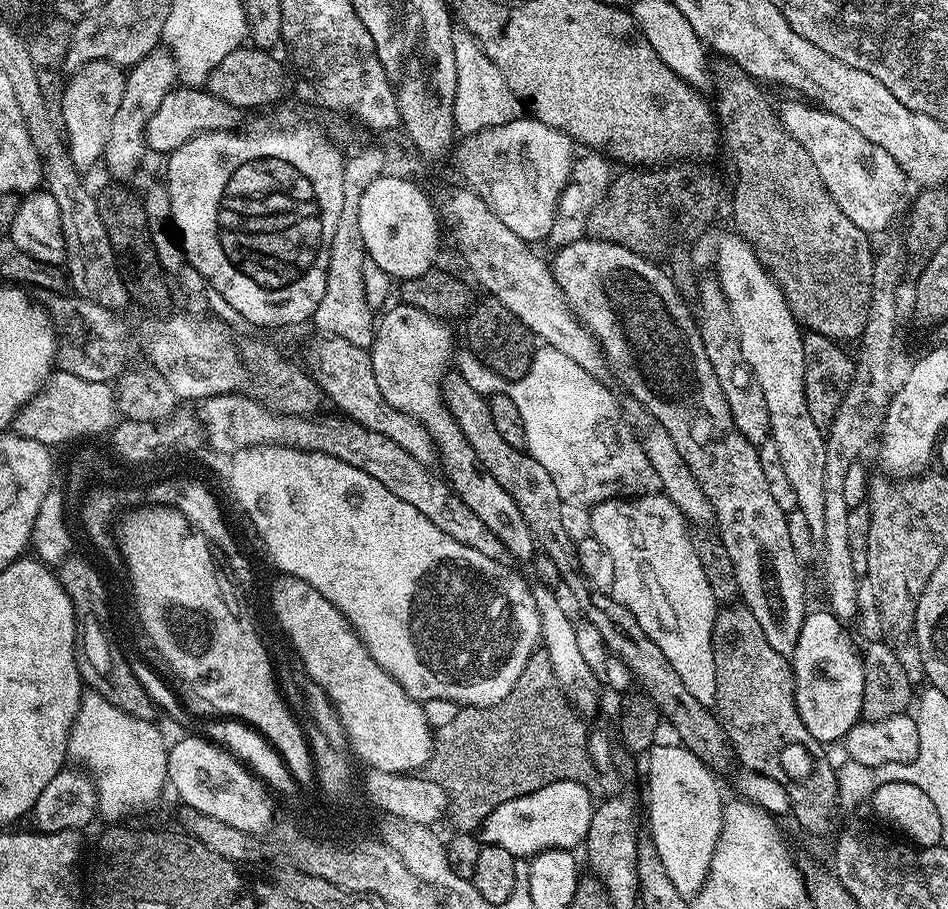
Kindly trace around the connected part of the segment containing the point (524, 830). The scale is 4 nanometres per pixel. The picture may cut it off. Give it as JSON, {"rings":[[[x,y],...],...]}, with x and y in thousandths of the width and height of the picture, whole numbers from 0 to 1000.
{"rings":[[[580,860],[580,865],[563,869],[563,873],[530,882],[506,908],[504,923],[507,930],[530,931],[545,944],[560,944],[581,933],[608,935],[620,923],[626,888],[627,877],[610,860]]]}

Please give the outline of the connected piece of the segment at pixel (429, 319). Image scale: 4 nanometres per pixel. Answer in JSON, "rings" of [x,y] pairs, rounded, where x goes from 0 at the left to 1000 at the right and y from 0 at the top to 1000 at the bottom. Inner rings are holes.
{"rings":[[[429,337],[421,338],[414,339],[405,349],[400,349],[390,384],[396,419],[399,420],[404,438],[407,438],[407,442],[416,451],[439,462],[453,475],[456,480],[456,487],[462,491],[464,496],[462,506],[468,509],[466,524],[476,532],[483,548],[496,561],[500,561],[501,569],[511,574],[514,582],[523,585],[526,595],[534,601],[535,605],[538,605],[546,618],[560,617],[566,611],[568,604],[565,594],[559,587],[559,579],[555,579],[555,570],[551,570],[551,561],[546,561],[542,548],[538,548],[538,543],[534,543],[534,539],[530,539],[530,535],[525,535],[524,528],[517,526],[515,518],[504,508],[504,499],[500,499],[496,486],[492,486],[492,477],[487,477],[487,473],[483,473],[483,464],[479,464],[475,451],[468,444],[466,415],[474,404],[474,402],[472,403],[473,395],[477,392],[477,365],[472,361],[474,358],[467,351],[460,351],[443,340]]]}

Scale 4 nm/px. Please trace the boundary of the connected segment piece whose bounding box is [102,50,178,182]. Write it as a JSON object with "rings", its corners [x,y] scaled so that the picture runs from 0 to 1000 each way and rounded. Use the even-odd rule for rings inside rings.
{"rings":[[[166,55],[154,59],[154,64],[150,64],[145,70],[138,72],[134,76],[131,86],[131,98],[129,99],[129,117],[124,117],[124,125],[120,125],[120,134],[116,134],[116,152],[112,152],[112,165],[108,173],[109,184],[114,184],[114,189],[119,199],[135,200],[135,197],[142,191],[148,185],[148,175],[154,168],[154,139],[158,134],[158,130],[162,130],[162,121],[167,121],[167,117],[171,117],[171,108],[175,108],[175,103],[187,96],[186,87],[186,69],[181,66],[181,58],[176,55]]]}

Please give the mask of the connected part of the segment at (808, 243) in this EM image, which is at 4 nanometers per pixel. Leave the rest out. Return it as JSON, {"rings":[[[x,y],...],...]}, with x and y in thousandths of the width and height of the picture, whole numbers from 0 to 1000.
{"rings":[[[784,77],[781,80],[781,92],[785,92],[785,97],[753,97],[753,106],[756,110],[753,112],[756,133],[762,140],[762,156],[766,158],[769,169],[774,176],[776,189],[776,205],[774,207],[774,216],[772,218],[772,242],[776,245],[775,254],[785,264],[788,264],[793,274],[796,275],[796,282],[806,296],[810,290],[819,290],[819,299],[813,299],[813,304],[818,306],[819,314],[825,319],[826,327],[830,330],[830,336],[833,339],[835,348],[847,362],[851,364],[867,367],[879,375],[891,376],[890,374],[906,373],[912,362],[912,356],[916,350],[917,334],[919,328],[919,307],[921,304],[921,288],[924,285],[923,278],[920,278],[918,268],[919,261],[917,256],[909,254],[905,249],[898,244],[897,240],[889,235],[885,230],[884,224],[880,222],[878,215],[870,207],[867,200],[863,185],[859,180],[858,174],[851,168],[850,163],[832,149],[826,141],[824,129],[814,121],[814,117],[806,103],[805,97],[792,84]]]}

